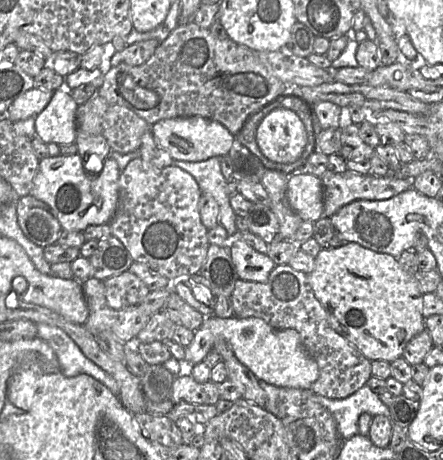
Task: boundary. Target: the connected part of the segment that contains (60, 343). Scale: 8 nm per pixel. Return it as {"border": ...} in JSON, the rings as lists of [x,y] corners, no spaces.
{"border":[[[38,323],[36,326],[38,337],[46,341],[55,352],[63,375],[66,377],[89,375],[118,397],[119,388],[114,378],[88,359],[66,332],[45,323]]]}

